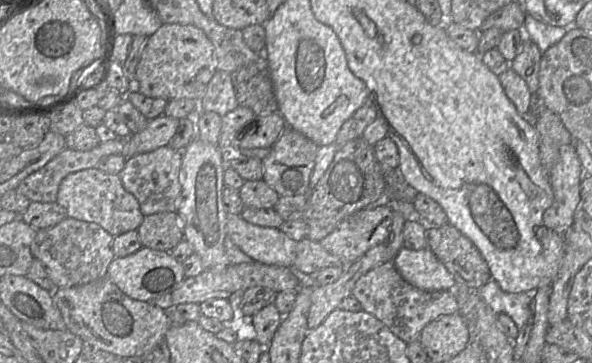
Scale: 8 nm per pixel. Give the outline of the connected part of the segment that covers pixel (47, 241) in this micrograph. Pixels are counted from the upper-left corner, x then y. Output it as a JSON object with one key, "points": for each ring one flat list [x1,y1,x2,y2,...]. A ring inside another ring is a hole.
{"points":[[66,217,55,226,37,230,30,249,33,257,46,267,55,287,73,287,106,277,108,266,115,258,113,238,97,223]]}

